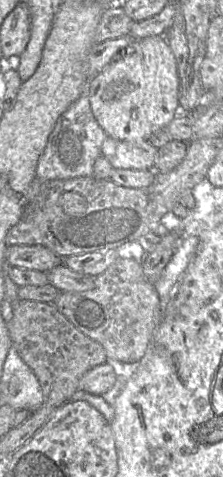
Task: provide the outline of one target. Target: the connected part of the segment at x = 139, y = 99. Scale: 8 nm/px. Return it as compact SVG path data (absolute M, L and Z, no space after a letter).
M164 36L136 40L86 87L92 114L107 136L121 141L147 141L157 130L166 129L179 105L179 77L175 57Z

